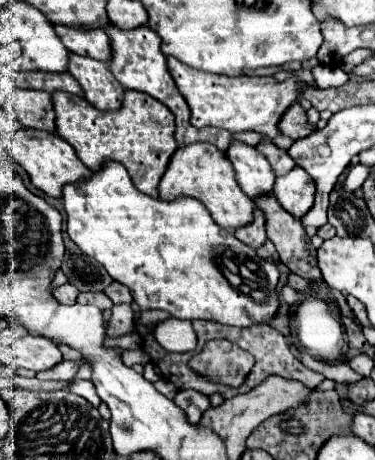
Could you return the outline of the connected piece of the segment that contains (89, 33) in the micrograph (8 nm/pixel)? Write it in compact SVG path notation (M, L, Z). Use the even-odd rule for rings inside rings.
M56 24L54 30L70 52L90 56L102 62L110 60L110 38L102 28L78 28Z

